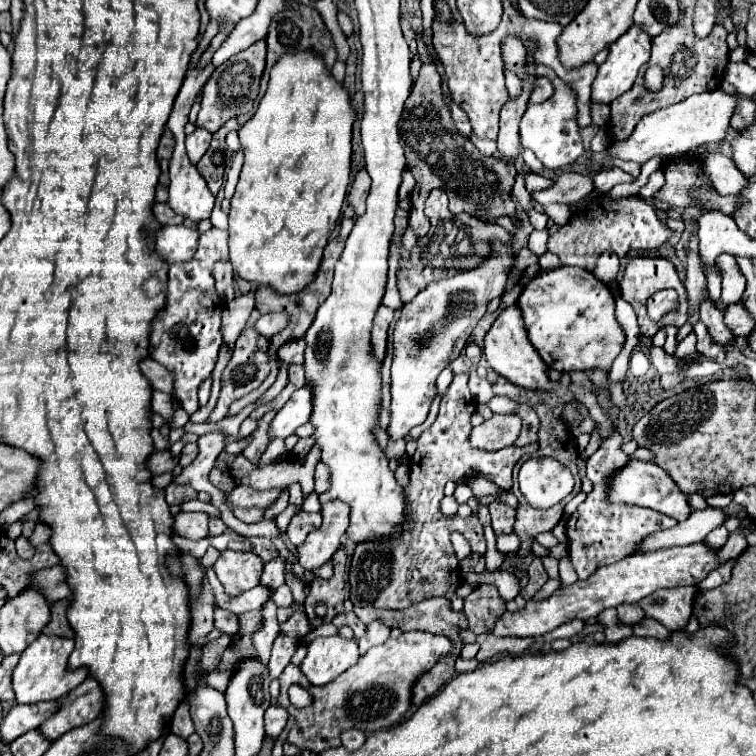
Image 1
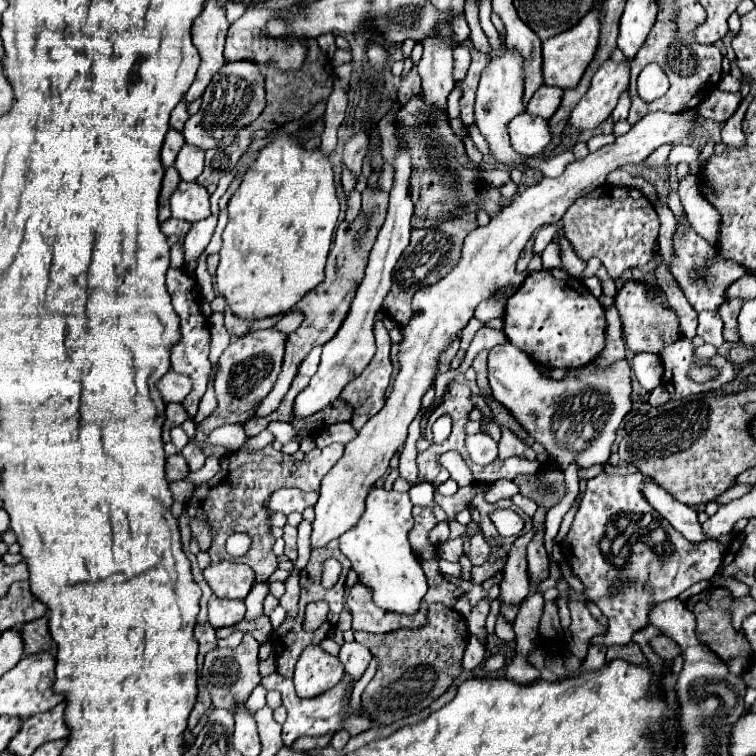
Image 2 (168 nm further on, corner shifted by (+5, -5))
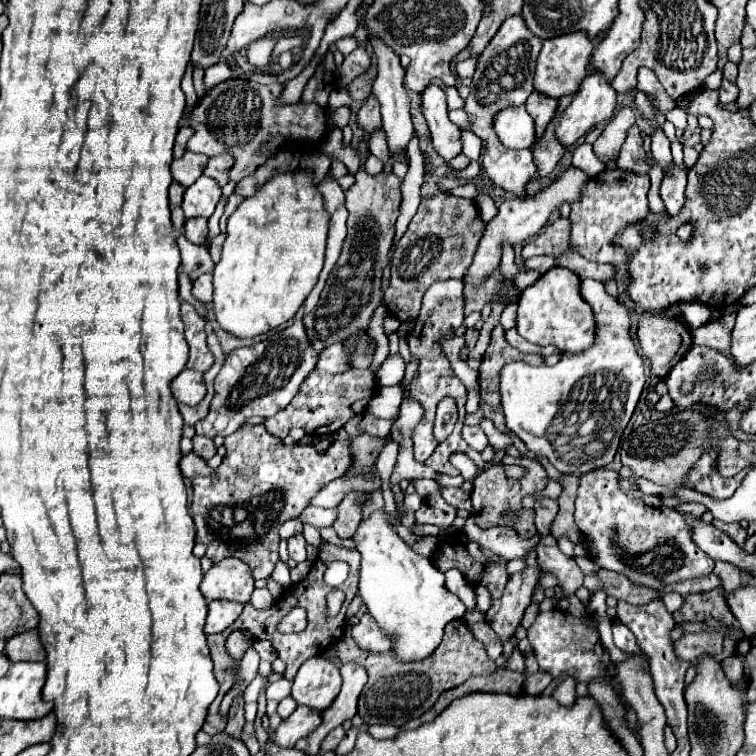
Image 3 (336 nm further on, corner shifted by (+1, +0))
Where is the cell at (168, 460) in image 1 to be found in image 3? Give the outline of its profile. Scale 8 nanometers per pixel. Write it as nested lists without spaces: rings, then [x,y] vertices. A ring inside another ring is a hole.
[[[195,453],[183,455],[183,459],[181,459],[179,467],[181,467],[183,477],[187,477],[187,479],[193,479],[193,477],[197,477],[197,475],[213,477],[213,469],[209,469],[209,467],[207,467],[207,463],[205,463],[199,455],[195,455]]]

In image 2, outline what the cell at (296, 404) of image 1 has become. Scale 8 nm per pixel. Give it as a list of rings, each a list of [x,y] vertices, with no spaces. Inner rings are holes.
[[[401,142],[397,144],[397,156],[393,162],[395,168],[395,178],[393,178],[393,188],[389,192],[389,208],[387,208],[387,220],[383,228],[379,230],[379,236],[375,240],[375,246],[369,256],[369,264],[365,270],[365,278],[357,290],[357,296],[351,304],[351,312],[345,318],[343,326],[335,334],[333,340],[329,340],[323,346],[323,356],[321,356],[321,368],[317,374],[311,378],[309,386],[297,396],[295,400],[295,416],[297,418],[307,418],[325,406],[329,406],[333,400],[339,398],[341,390],[357,378],[373,360],[375,356],[375,338],[373,338],[373,324],[375,324],[375,312],[381,308],[389,288],[391,288],[391,272],[403,254],[403,250],[409,244],[409,232],[411,232],[411,216],[413,216],[413,202],[409,200],[409,180],[411,180],[411,156]]]

